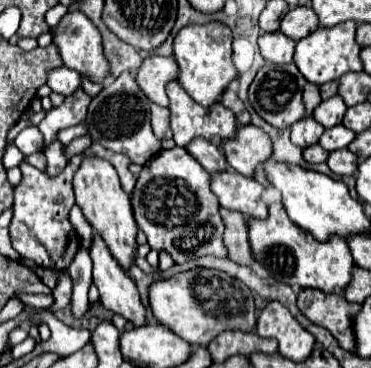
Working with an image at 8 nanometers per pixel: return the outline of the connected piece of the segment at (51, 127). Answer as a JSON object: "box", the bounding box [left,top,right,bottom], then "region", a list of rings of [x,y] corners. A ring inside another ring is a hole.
{"box":[39,89,91,147],"region":[[[79,89],[77,93],[71,93],[69,97],[65,97],[65,101],[59,107],[53,107],[39,123],[39,131],[45,137],[45,147],[55,139],[55,133],[59,129],[81,123],[85,119],[89,103],[91,103],[91,97],[83,89]]]}

